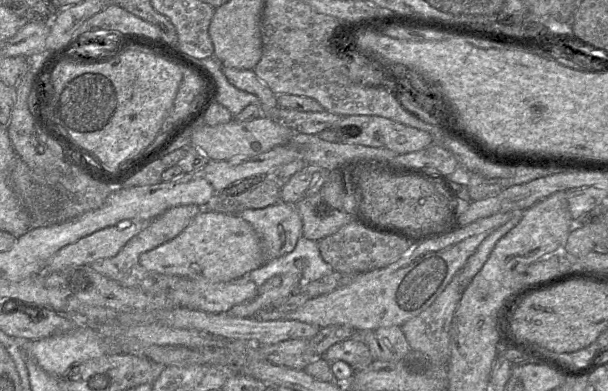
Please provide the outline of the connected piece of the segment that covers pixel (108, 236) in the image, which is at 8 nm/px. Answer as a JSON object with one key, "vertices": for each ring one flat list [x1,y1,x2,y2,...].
{"vertices":[[135,220,106,227,66,245,46,262,45,272,59,271,70,266,90,265,98,259,113,257,150,222]]}

